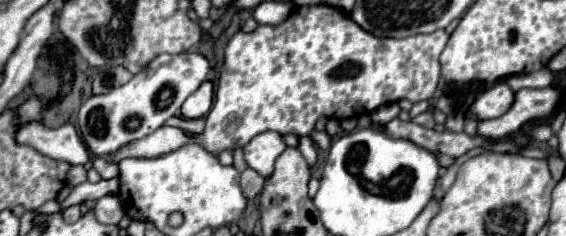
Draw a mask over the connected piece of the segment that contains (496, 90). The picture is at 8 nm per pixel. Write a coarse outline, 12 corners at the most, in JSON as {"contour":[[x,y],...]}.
{"contour":[[499,82],[477,96],[471,114],[497,118],[511,108],[515,92]]}

